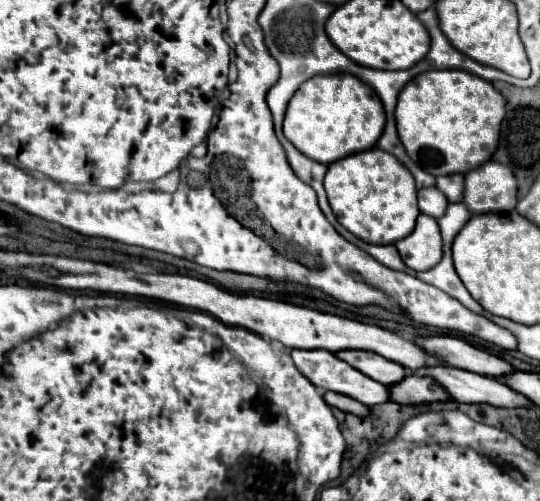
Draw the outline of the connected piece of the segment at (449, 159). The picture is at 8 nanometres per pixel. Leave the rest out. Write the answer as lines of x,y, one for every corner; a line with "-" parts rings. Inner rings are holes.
432,69
414,77
400,91
394,113
406,153
418,167
434,177
450,173
464,175
484,161
490,161
498,147
504,115
504,97
492,83
456,69

